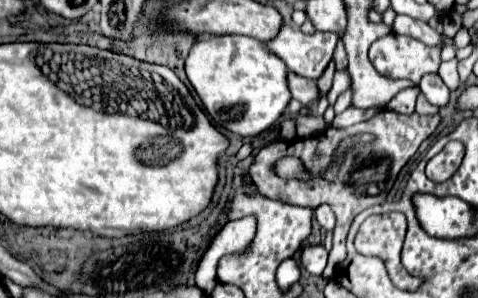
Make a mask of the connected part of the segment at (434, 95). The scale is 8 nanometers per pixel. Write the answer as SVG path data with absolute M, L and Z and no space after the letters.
M426 74L426 76L422 76L418 88L420 88L422 94L428 98L430 104L434 104L434 106L438 106L438 108L448 106L448 102L450 102L450 90L448 90L448 86L442 82L440 74Z

